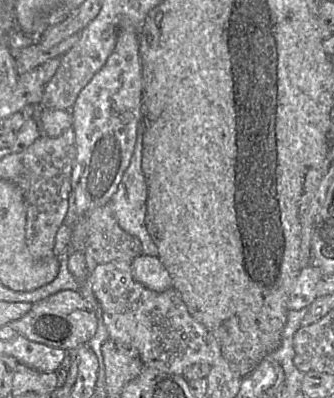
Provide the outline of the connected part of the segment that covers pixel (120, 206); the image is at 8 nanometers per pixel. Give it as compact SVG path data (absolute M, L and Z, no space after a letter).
M141 101L141 121L138 127L138 135L134 152L129 166L123 173L122 179L118 185L116 193L109 202L113 214L119 226L130 235L136 236L142 244L142 254L148 256L158 256L158 248L152 240L146 227L146 213L148 200L148 187L146 178L142 170L142 156L143 156L143 118L142 118L142 101Z

